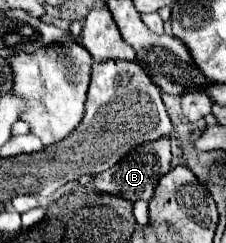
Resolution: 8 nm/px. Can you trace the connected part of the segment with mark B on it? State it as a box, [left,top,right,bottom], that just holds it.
[94,138,170,200]

